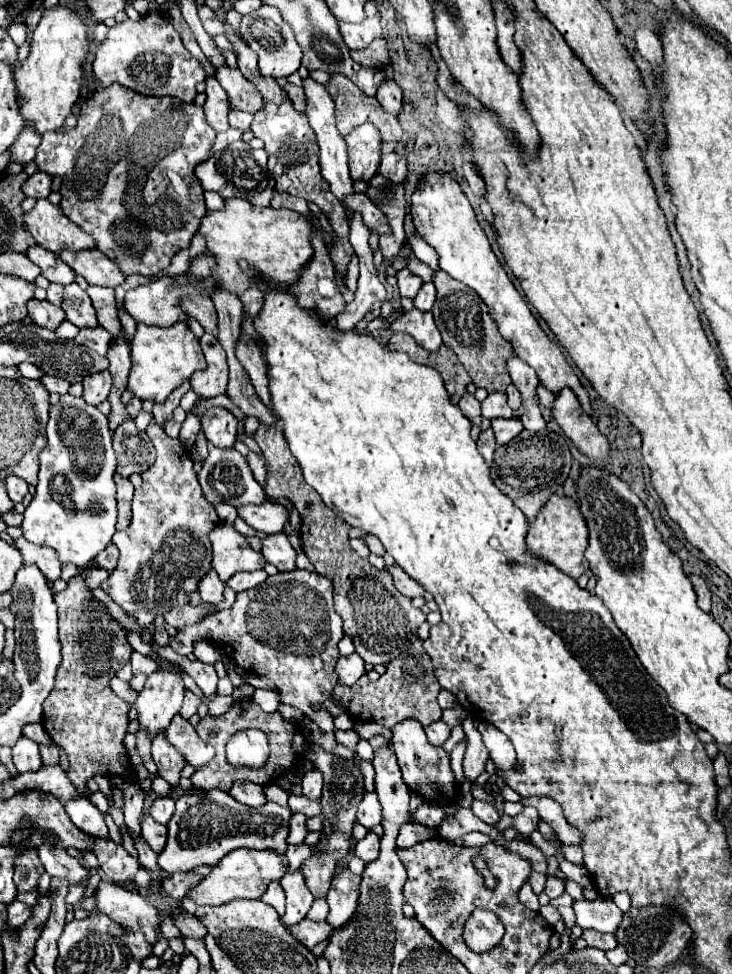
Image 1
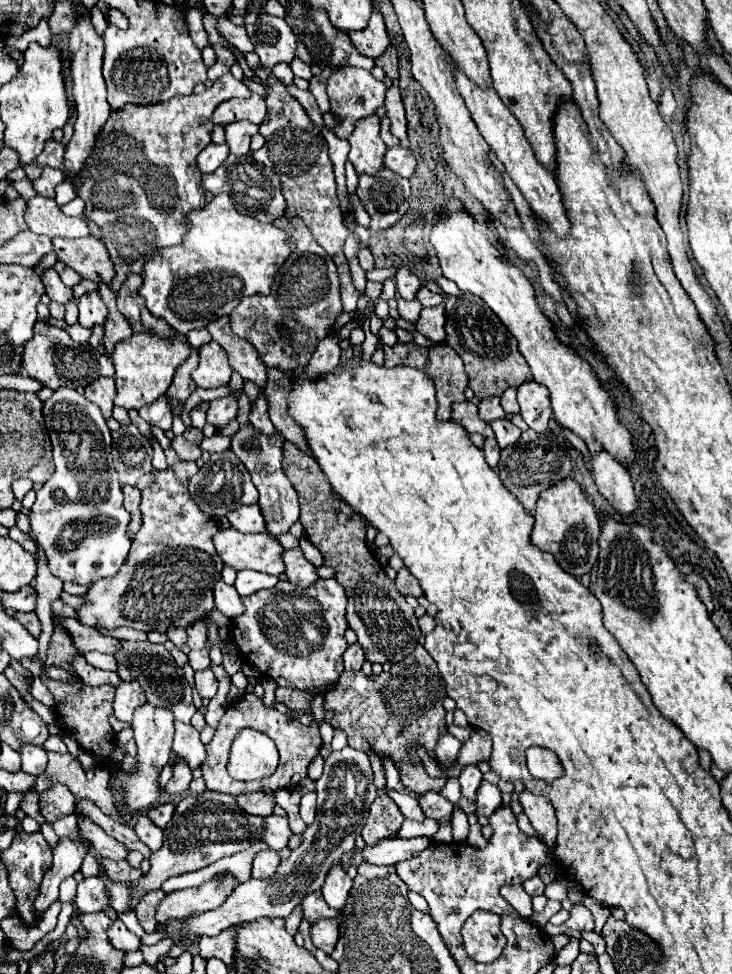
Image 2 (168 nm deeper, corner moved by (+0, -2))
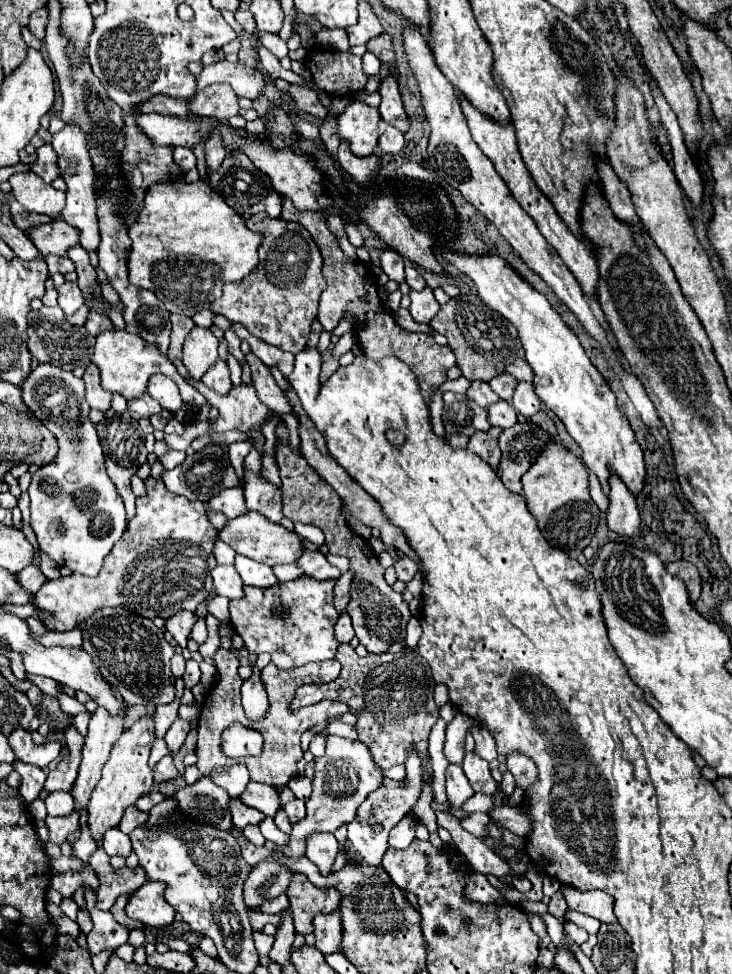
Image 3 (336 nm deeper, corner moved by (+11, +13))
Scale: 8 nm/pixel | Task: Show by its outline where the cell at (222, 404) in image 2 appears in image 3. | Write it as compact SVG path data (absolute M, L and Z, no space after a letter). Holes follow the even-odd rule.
M218 359L218 361L212 365L212 369L208 369L208 371L206 371L206 375L202 377L202 381L204 381L210 389L214 389L216 393L220 393L220 395L228 393L228 391L232 389L228 363L226 363L226 361L222 361L222 359Z

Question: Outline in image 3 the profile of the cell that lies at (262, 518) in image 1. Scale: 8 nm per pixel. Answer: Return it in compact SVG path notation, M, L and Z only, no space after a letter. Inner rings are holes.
M232 487L232 489L224 489L222 493L214 495L210 501L208 501L208 507L212 511L218 511L218 513L224 513L228 519L234 519L234 517L240 517L244 515L248 509L244 505L244 491L240 487Z

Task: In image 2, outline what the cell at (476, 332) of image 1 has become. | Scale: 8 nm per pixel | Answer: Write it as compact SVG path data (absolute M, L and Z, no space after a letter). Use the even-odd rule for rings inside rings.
M473 294L443 296L445 304L445 344L453 348L465 364L465 372L469 376L469 388L475 392L479 400L489 396L501 396L509 386L519 386L523 380L531 380L531 370L523 356L517 350L515 338L507 332L501 320L493 314L493 310Z

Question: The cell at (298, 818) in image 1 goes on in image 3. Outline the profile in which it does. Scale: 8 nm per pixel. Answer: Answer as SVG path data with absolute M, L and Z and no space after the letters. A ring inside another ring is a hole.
M238 797L230 799L228 809L230 809L230 815L232 815L232 823L238 829L244 829L246 825L258 825L264 819L264 815L258 809L252 809L252 807L244 805Z

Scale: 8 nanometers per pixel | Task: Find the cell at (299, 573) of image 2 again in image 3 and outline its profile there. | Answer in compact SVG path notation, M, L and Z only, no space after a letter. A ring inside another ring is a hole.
M304 551L304 557L300 557L298 567L306 575L310 575L314 579L320 579L320 581L326 581L326 579L334 579L336 581L342 575L340 569L330 565L326 555L322 555L320 551Z

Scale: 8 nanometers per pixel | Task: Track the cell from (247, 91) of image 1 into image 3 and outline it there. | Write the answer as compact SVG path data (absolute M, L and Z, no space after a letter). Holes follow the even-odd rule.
M208 85L194 95L194 99L188 103L188 111L198 117L228 121L240 111L238 95L228 85Z

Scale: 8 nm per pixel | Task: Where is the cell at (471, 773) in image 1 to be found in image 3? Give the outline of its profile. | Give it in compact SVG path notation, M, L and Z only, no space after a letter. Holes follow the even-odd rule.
M450 765L446 771L446 793L448 793L450 807L454 807L454 809L460 809L462 803L474 795L460 765Z

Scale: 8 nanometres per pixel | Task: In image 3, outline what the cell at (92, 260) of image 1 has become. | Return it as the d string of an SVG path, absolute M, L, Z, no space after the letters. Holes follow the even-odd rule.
M64 219L32 227L28 229L28 235L36 245L36 249L40 251L40 255L44 257L50 253L66 255L66 251L78 243L76 229L72 229L72 225L68 225Z

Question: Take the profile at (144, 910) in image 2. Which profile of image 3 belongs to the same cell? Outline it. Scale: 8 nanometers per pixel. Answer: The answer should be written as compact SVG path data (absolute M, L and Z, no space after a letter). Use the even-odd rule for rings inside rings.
M122 895L114 905L112 905L112 915L114 915L114 921L118 921L122 927L126 927L128 931L132 931L132 929L144 929L144 925L142 923L138 923L138 921L132 921L132 919L128 919L126 917L126 913L124 913L124 907L126 907L126 903L128 903L128 895Z

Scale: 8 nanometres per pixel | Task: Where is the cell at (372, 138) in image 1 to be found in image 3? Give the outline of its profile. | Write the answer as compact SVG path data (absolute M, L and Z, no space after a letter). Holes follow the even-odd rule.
M352 101L338 117L338 135L350 143L352 153L366 157L372 155L378 145L378 107L370 107L364 101Z

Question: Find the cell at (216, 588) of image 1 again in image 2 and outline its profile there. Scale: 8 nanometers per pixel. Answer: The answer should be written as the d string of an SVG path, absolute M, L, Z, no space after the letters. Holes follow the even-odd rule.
M219 580L215 584L213 596L215 596L215 608L221 610L227 618L235 618L243 612L243 604L241 604L241 598L239 598L237 590L233 586L225 584L223 580Z

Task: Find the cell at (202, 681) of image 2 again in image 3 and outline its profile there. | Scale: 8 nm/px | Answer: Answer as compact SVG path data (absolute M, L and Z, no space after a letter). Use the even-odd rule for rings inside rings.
M194 659L186 661L186 673L184 673L182 679L184 679L186 689L192 689L200 681L200 667L198 667L198 663Z

